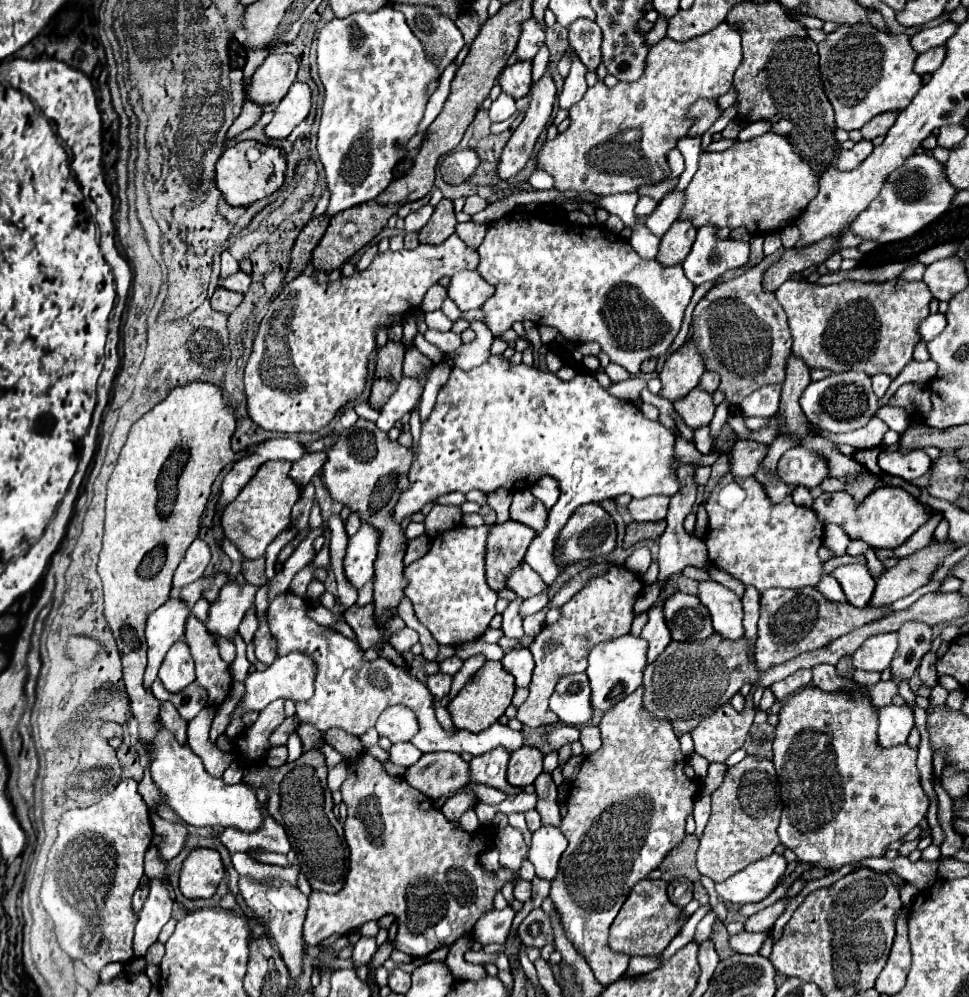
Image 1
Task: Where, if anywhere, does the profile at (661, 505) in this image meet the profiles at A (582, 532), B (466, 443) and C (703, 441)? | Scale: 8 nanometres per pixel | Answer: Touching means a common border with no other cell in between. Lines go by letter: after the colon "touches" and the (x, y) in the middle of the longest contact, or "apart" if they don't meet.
A: apart
B: touches (651, 495)
C: apart

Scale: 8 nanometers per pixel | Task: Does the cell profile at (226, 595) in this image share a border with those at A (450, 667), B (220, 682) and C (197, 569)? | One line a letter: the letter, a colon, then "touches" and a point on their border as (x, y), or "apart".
A: apart
B: touches (209, 633)
C: apart

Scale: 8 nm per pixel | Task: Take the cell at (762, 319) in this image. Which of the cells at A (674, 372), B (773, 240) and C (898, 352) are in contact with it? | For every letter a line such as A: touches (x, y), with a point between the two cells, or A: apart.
A: touches (699, 353)
B: touches (773, 253)
C: touches (786, 320)

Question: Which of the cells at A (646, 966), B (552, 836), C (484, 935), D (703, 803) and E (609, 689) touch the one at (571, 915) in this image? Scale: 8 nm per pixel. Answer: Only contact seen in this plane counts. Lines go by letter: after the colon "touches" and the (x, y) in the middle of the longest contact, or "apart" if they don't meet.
A: touches (628, 964)
B: touches (563, 851)
C: apart
D: touches (694, 802)
E: touches (624, 697)

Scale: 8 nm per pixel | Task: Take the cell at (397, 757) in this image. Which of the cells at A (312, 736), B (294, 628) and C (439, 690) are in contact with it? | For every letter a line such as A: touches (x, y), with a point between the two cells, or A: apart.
A: apart
B: touches (415, 747)
C: apart

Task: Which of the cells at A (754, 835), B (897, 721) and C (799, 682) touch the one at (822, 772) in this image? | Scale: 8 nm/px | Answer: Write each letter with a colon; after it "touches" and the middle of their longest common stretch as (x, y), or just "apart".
A: touches (781, 800)
B: touches (877, 736)
C: touches (797, 690)

